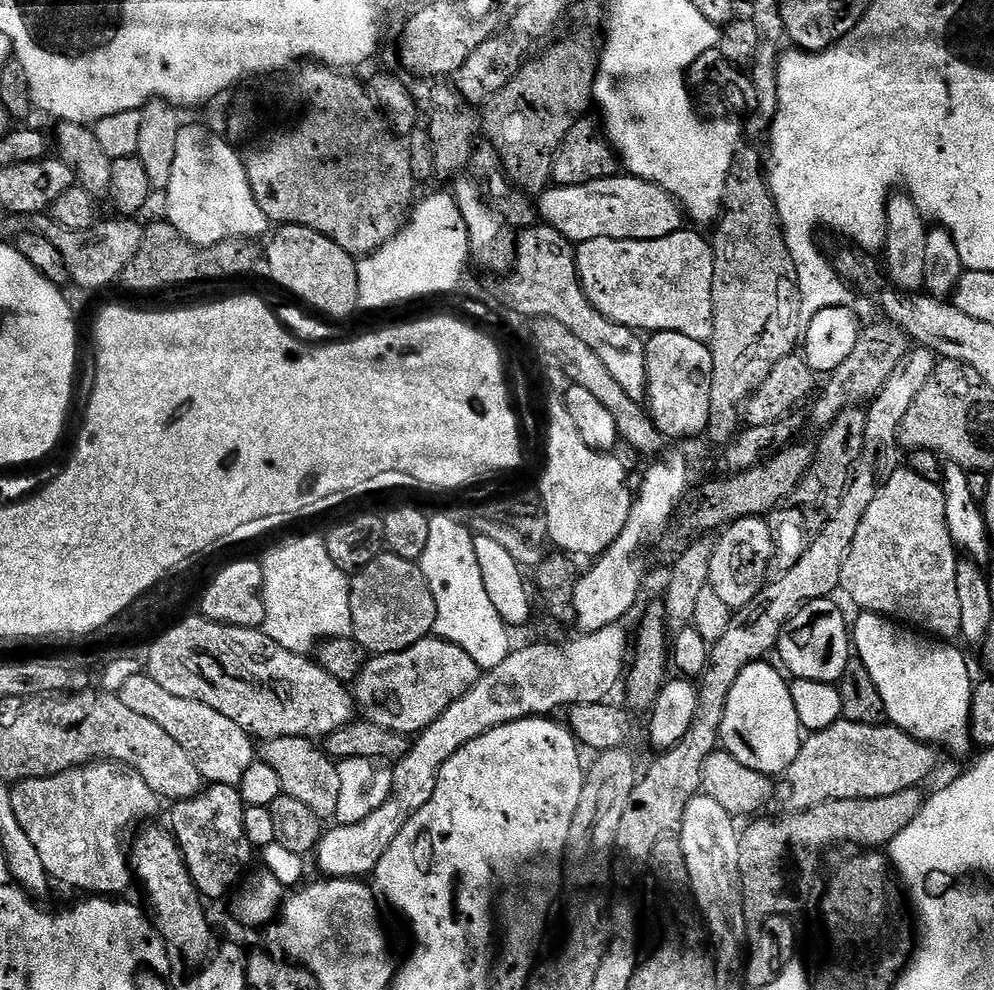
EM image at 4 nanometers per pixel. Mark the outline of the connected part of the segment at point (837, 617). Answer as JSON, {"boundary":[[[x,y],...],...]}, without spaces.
{"boundary":[[[829,598],[810,602],[784,627],[785,641],[800,640],[799,679],[836,684],[846,670],[850,659],[850,624],[844,621],[844,612],[834,601]]]}

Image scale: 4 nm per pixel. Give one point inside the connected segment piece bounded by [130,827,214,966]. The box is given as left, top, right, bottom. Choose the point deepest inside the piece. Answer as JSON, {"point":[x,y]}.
{"point":[158,865]}

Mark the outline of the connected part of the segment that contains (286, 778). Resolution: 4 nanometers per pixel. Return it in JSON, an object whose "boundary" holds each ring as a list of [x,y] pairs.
{"boundary":[[[287,736],[286,738],[274,738],[263,741],[259,749],[259,759],[263,760],[266,766],[278,774],[278,782],[283,795],[290,798],[298,798],[298,802],[310,806],[310,810],[321,821],[328,822],[333,819],[338,810],[338,790],[342,790],[342,782],[338,778],[336,769],[337,761],[324,753],[323,747],[316,748],[311,739],[306,736]]]}

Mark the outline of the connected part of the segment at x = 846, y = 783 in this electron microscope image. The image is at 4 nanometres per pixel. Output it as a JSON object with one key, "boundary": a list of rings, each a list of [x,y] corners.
{"boundary":[[[841,718],[834,726],[811,733],[801,743],[798,758],[794,758],[786,773],[788,789],[784,796],[788,799],[792,812],[804,812],[827,800],[886,798],[886,794],[898,794],[898,790],[920,788],[923,780],[936,768],[936,752],[933,745],[925,744],[923,740],[915,740],[911,734],[891,723],[859,724]]]}

